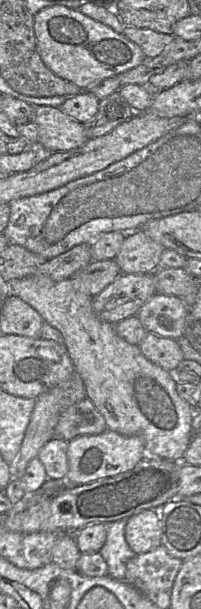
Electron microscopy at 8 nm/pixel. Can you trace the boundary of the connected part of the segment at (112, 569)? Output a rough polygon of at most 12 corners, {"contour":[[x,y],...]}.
{"contour":[[127,519],[104,523],[107,537],[99,551],[108,575],[124,580],[136,555],[125,539]]}

